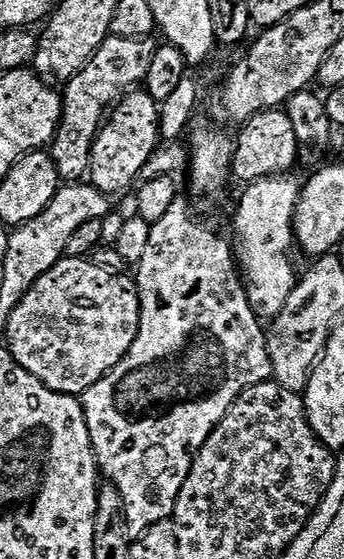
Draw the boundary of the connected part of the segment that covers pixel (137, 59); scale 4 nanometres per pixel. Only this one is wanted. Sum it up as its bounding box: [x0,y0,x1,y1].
[51,35,151,182]

